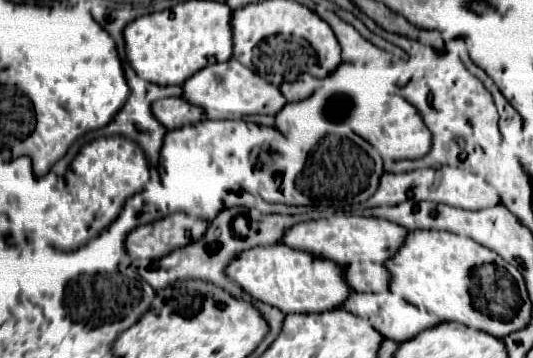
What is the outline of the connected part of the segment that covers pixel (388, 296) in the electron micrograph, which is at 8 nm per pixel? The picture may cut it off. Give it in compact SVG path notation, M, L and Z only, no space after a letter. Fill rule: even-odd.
M353 292L345 304L341 306L347 312L359 314L361 318L369 320L375 330L383 332L385 338L389 340L411 340L411 336L415 336L415 332L423 332L423 328L433 328L435 324L441 324L443 320L439 320L437 316L431 316L427 310L419 310L413 304L407 304L403 298L395 296L393 292L381 292L381 294L363 294L363 292Z

